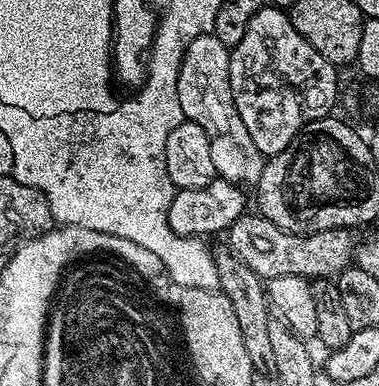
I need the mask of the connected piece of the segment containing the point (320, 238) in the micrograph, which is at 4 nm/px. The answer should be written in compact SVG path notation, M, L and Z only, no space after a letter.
M255 211L244 212L229 230L229 248L264 282L281 275L297 275L308 279L335 279L352 264L357 248L350 229L330 229L316 233L290 233L277 223L269 223Z

